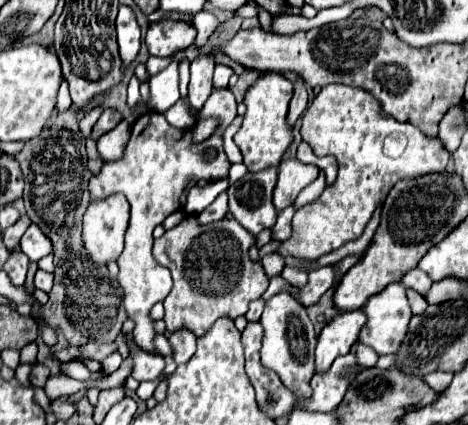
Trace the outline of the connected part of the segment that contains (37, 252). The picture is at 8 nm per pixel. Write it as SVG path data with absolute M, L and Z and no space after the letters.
M30 224L20 240L20 248L30 260L38 262L42 256L52 252L52 242L36 224Z

